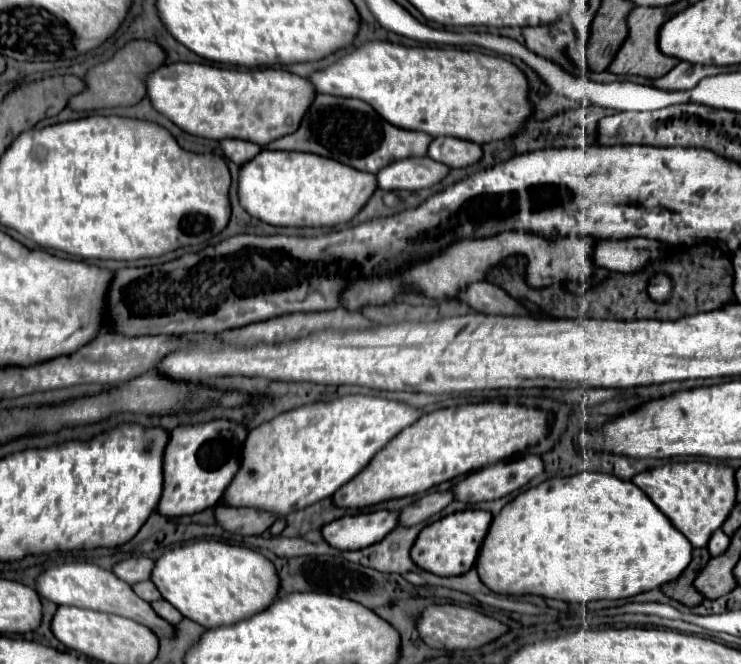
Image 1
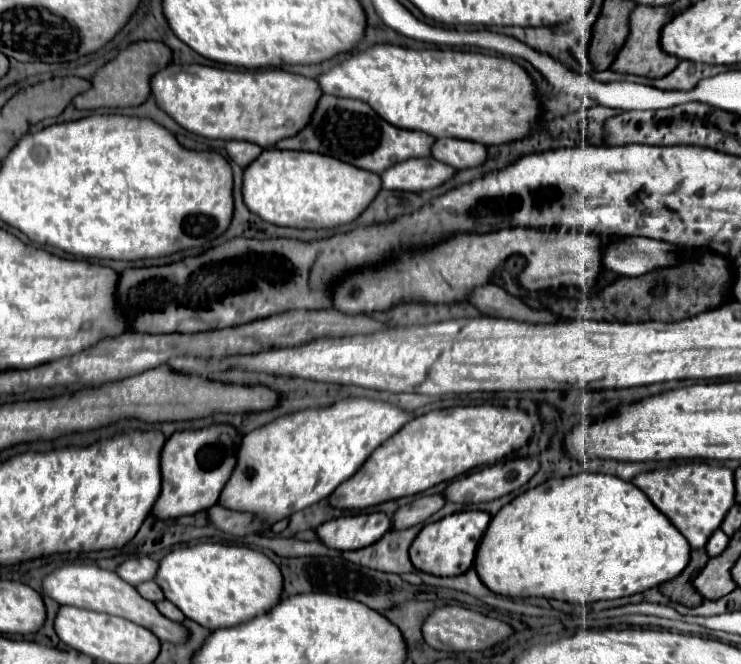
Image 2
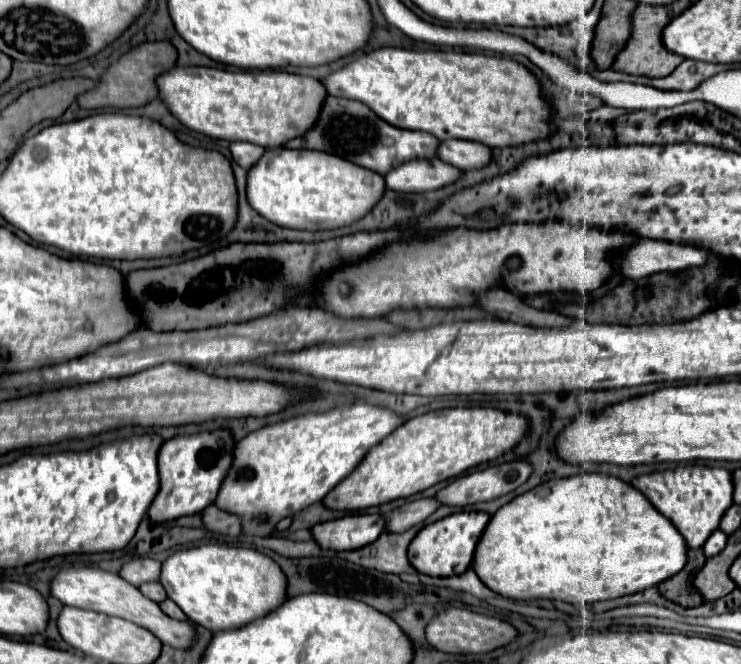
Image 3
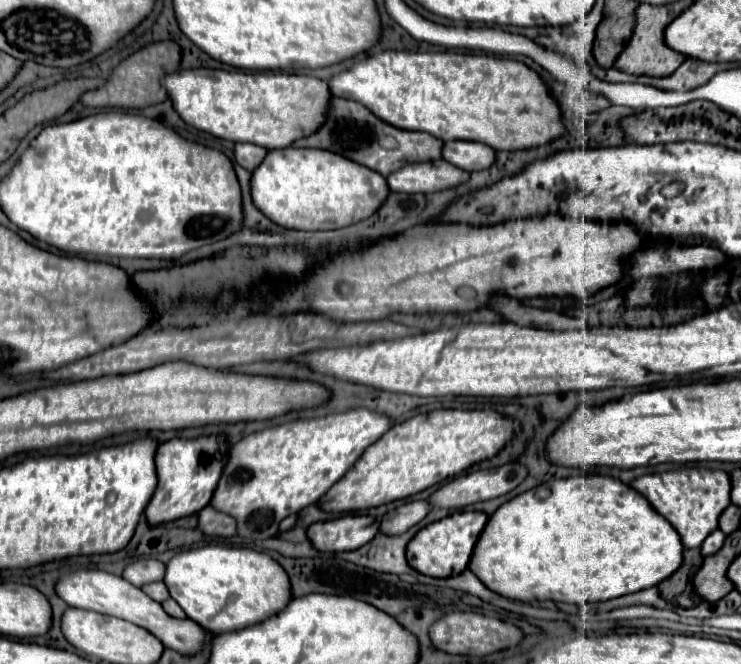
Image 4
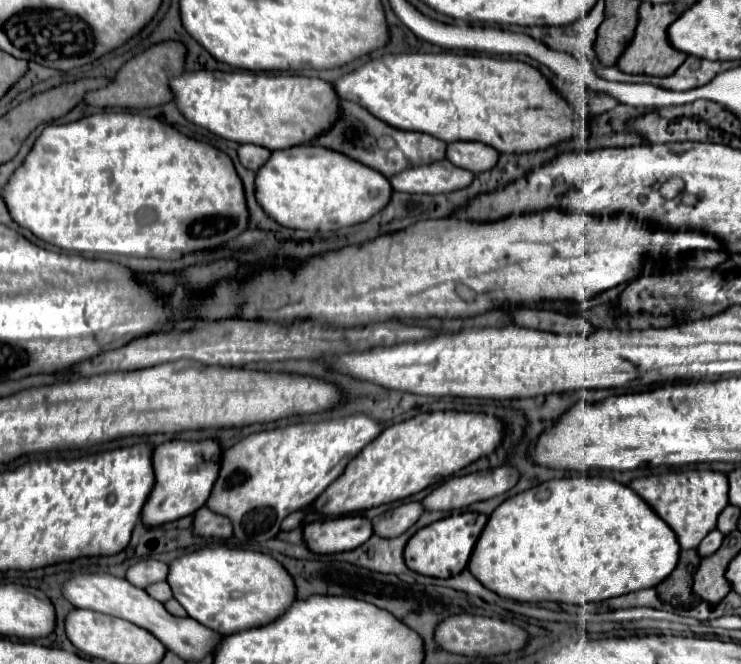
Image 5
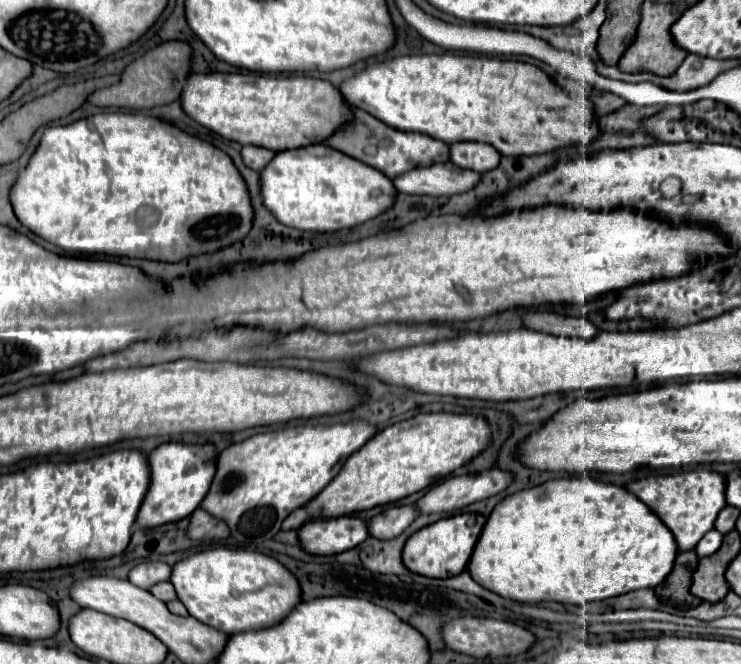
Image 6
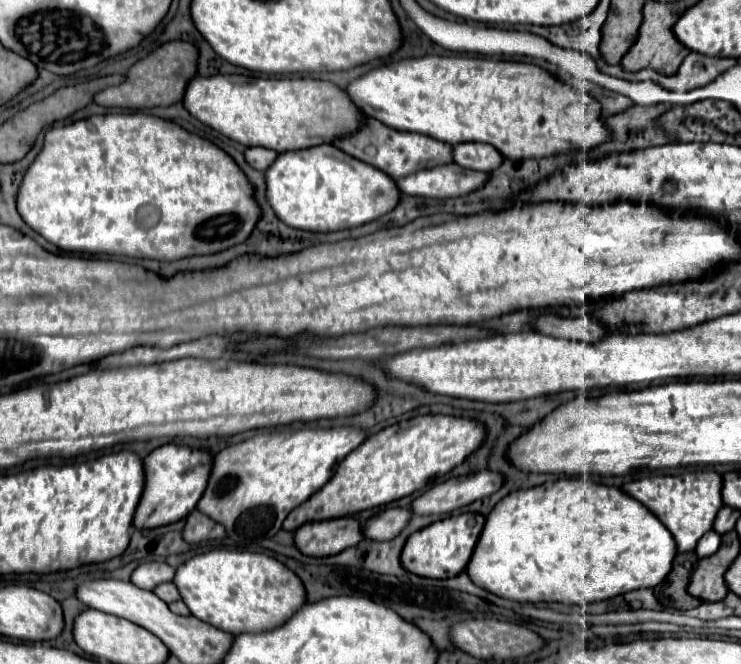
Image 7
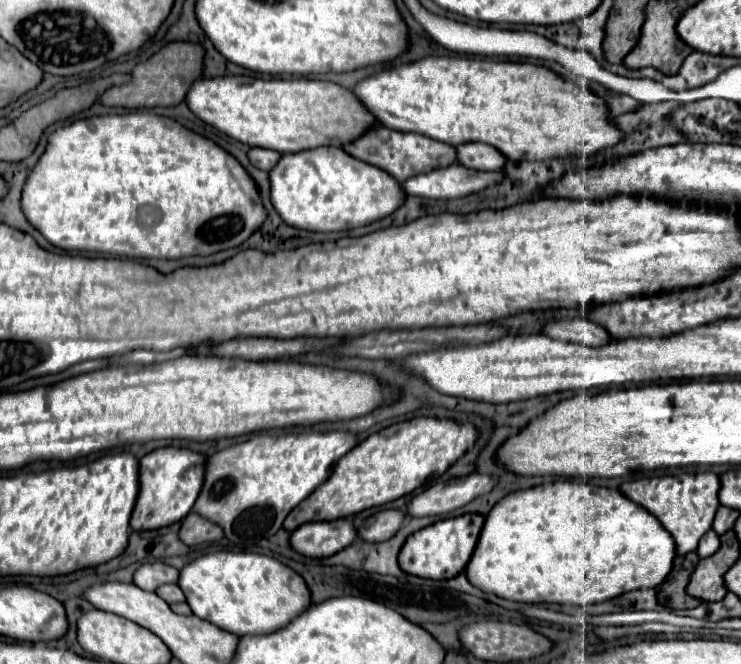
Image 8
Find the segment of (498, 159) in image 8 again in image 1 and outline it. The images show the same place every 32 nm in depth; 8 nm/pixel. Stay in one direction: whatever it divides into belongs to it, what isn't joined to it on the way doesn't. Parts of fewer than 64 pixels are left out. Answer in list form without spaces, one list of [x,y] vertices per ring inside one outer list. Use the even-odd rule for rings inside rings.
[[[440,136],[432,140],[428,148],[428,156],[450,168],[466,168],[482,158],[482,146],[470,140]]]

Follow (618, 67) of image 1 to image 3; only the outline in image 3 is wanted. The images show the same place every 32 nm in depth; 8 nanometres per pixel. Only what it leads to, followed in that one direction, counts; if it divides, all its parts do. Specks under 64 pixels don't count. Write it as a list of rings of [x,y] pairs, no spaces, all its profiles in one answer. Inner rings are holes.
[[[638,4],[638,8],[632,14],[632,36],[626,44],[626,48],[618,54],[616,62],[614,62],[614,70],[626,72],[626,74],[644,74],[650,78],[662,78],[674,72],[676,66],[680,66],[680,62],[684,60],[680,54],[674,54],[670,50],[666,50],[666,46],[662,44],[662,30],[664,26],[670,22],[670,12],[668,6],[648,6],[648,4]]]

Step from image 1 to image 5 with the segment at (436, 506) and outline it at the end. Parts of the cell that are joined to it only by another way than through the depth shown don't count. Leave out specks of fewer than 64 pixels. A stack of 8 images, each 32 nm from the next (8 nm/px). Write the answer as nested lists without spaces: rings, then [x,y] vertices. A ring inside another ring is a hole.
[[[410,502],[410,504],[402,504],[398,508],[392,508],[388,512],[384,512],[376,524],[374,524],[374,534],[380,538],[394,538],[400,536],[402,532],[406,532],[424,512],[420,502]]]

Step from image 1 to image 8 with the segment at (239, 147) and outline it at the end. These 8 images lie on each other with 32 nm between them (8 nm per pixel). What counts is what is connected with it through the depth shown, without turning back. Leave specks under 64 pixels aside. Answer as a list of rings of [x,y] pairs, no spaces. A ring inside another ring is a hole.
[[[252,148],[250,152],[248,152],[248,156],[250,156],[250,162],[256,166],[256,168],[260,168],[260,170],[272,170],[274,166],[276,166],[276,162],[280,160],[280,152],[276,152],[276,150],[266,150],[266,148]]]

